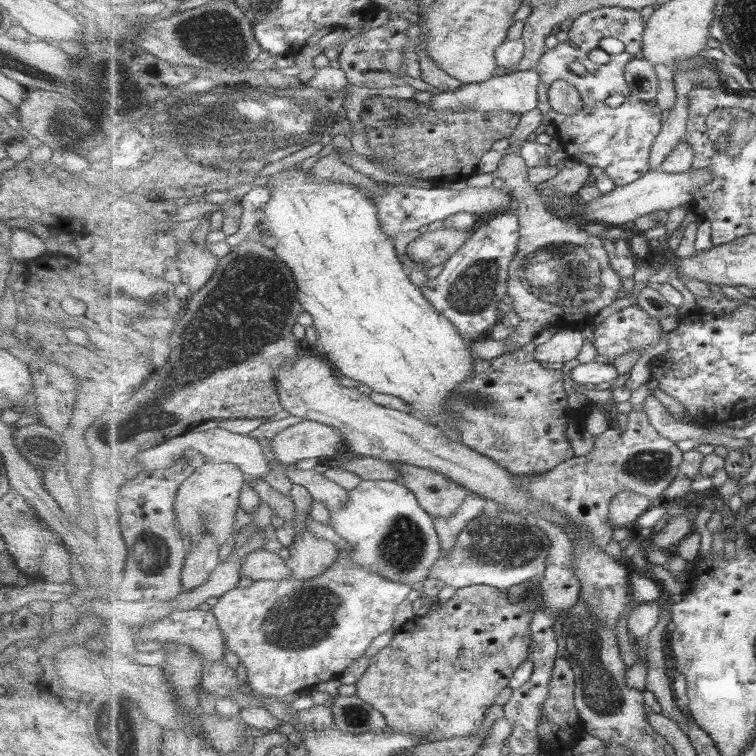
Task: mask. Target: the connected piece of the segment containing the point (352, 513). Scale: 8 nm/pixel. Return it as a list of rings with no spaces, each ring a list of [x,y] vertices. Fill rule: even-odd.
[[[361,480],[354,489],[349,491],[349,496],[350,500],[345,509],[330,514],[329,526],[333,527],[343,539],[349,541],[353,549],[351,559],[398,583],[412,586],[429,578],[433,565],[437,564],[437,559],[441,557],[441,544],[435,532],[433,518],[422,508],[416,494],[398,481]]]

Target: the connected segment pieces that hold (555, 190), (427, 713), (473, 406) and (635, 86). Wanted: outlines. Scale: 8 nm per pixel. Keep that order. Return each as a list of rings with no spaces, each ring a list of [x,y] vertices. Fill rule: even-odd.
[[[569,157],[565,159],[565,165],[560,170],[560,174],[551,181],[539,184],[537,189],[543,195],[545,202],[549,202],[551,197],[557,197],[563,193],[577,194],[579,188],[587,184],[589,174],[591,174],[590,165]]]
[[[477,584],[475,586],[457,589],[457,592],[455,592],[451,600],[447,600],[445,603],[438,602],[439,607],[437,609],[428,611],[425,615],[417,616],[403,623],[396,630],[388,646],[369,659],[368,668],[360,679],[354,683],[357,696],[373,705],[377,710],[380,710],[385,715],[389,727],[395,729],[395,731],[399,731],[399,733],[425,735],[423,742],[435,742],[436,740],[453,738],[453,736],[476,734],[475,732],[483,727],[485,712],[489,710],[489,706],[494,704],[495,698],[501,694],[501,690],[509,686],[509,682],[513,678],[513,672],[527,660],[527,657],[530,656],[530,649],[532,648],[530,645],[532,644],[531,622],[534,619],[533,614],[531,614],[531,611],[521,610],[517,603],[513,603],[507,589],[501,590],[485,584]]]
[[[531,341],[517,351],[501,354],[497,359],[474,360],[472,378],[458,384],[444,408],[458,419],[456,432],[463,445],[481,452],[517,475],[543,475],[576,456],[567,437],[574,410],[569,406],[563,380],[561,370],[549,370],[536,360],[536,346]]]
[[[639,57],[631,60],[627,64],[625,76],[634,97],[648,101],[659,94],[659,74],[649,59]]]

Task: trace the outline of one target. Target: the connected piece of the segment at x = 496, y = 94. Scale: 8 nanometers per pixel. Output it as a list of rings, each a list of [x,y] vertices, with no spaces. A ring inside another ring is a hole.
[[[527,69],[526,71],[515,71],[508,75],[497,75],[488,81],[466,84],[455,92],[440,92],[430,99],[431,106],[437,110],[450,108],[457,111],[459,107],[471,107],[473,110],[483,113],[499,113],[499,111],[509,111],[511,113],[525,114],[539,106],[539,84],[541,77],[539,71]]]

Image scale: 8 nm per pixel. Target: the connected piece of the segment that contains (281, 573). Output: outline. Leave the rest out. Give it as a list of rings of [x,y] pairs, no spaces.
[[[265,549],[253,550],[249,556],[243,558],[241,564],[241,578],[251,580],[287,580],[293,576],[293,569],[287,561],[275,552]]]

